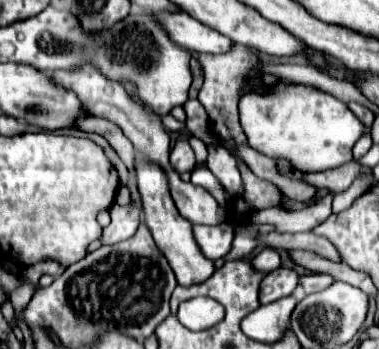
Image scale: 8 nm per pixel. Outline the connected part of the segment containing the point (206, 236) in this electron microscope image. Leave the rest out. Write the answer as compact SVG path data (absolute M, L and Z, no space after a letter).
M195 224L193 236L195 236L195 242L199 244L205 258L219 260L231 250L233 228L229 224L219 224L219 226L199 226L199 224Z

